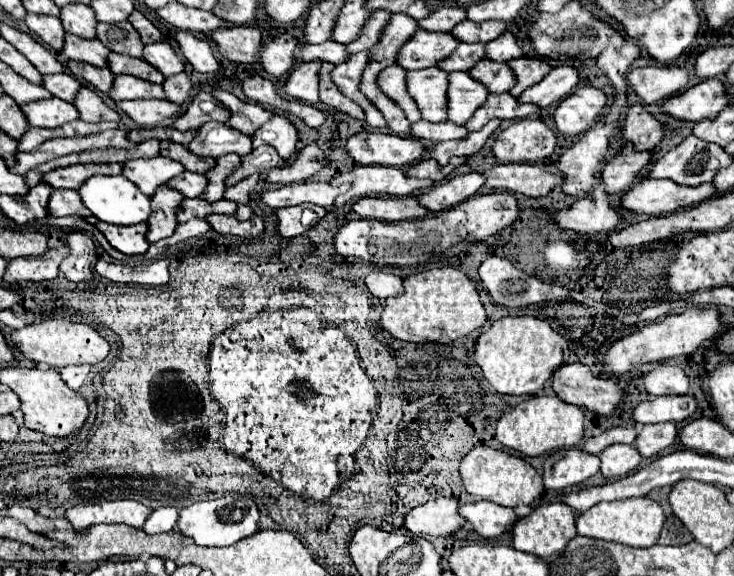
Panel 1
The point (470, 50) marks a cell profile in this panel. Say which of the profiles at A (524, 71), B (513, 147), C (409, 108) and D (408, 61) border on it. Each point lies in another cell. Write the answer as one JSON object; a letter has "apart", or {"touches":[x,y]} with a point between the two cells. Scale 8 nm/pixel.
{"A":"apart","B":"apart","C":"apart","D":{"touches":[449,55]}}

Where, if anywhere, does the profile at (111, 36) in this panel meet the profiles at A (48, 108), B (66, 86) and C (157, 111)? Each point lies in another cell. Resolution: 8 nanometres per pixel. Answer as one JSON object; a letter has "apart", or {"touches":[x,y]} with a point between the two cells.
{"A":"apart","B":"apart","C":"apart"}

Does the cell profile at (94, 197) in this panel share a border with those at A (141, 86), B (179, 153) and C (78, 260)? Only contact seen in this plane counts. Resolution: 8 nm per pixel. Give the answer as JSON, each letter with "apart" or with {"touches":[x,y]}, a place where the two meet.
{"A":"apart","B":"apart","C":"apart"}

